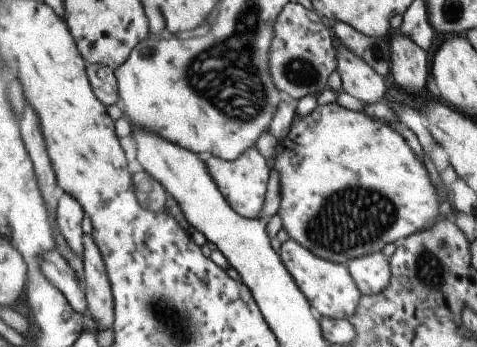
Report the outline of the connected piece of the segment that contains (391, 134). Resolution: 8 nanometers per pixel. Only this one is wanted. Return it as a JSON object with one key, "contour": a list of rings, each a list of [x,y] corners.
{"contour":[[[335,102],[323,105],[316,104],[305,117],[293,115],[291,119],[293,121],[291,121],[291,127],[289,127],[287,135],[281,141],[277,141],[274,147],[273,165],[269,169],[274,170],[278,176],[279,205],[275,215],[280,217],[281,227],[287,233],[288,237],[296,241],[301,247],[304,247],[307,251],[311,251],[313,255],[317,255],[321,259],[345,264],[349,259],[381,251],[387,243],[393,244],[397,239],[402,241],[408,235],[425,231],[425,229],[433,227],[441,219],[439,205],[444,200],[443,194],[437,193],[437,189],[429,181],[429,173],[425,171],[421,159],[411,151],[411,147],[405,143],[405,139],[401,135],[398,135],[384,121],[369,118],[363,112],[347,110]]]}

